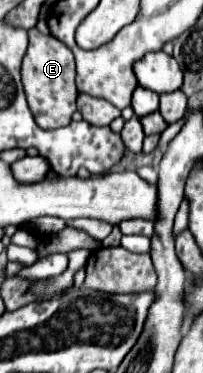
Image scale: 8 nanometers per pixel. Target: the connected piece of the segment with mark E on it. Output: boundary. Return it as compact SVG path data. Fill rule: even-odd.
M30 29L30 45L22 61L22 83L28 107L42 129L58 129L66 127L72 121L72 113L76 111L78 89L74 85L76 67L72 51L60 43L52 35L44 35L38 29Z

